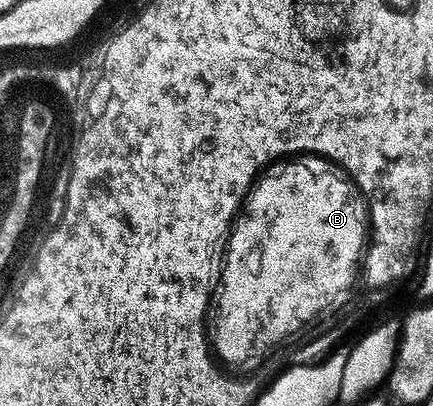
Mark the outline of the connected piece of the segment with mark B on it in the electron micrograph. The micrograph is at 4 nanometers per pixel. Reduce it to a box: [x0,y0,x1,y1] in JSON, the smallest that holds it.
[199,156,363,382]

